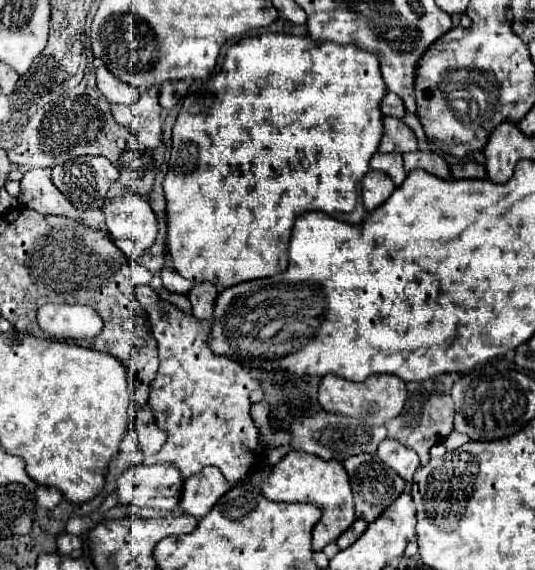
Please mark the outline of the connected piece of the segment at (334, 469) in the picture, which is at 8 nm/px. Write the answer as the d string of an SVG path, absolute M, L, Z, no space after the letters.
M291 450L275 466L265 484L253 484L261 494L273 502L313 502L321 512L321 520L313 528L313 550L319 552L329 542L335 542L353 522L355 522L355 504L349 484L349 476L341 462L321 460L319 456L309 456L301 450Z

